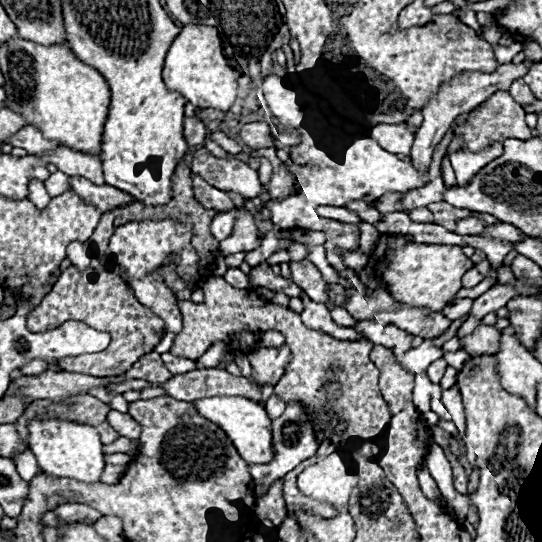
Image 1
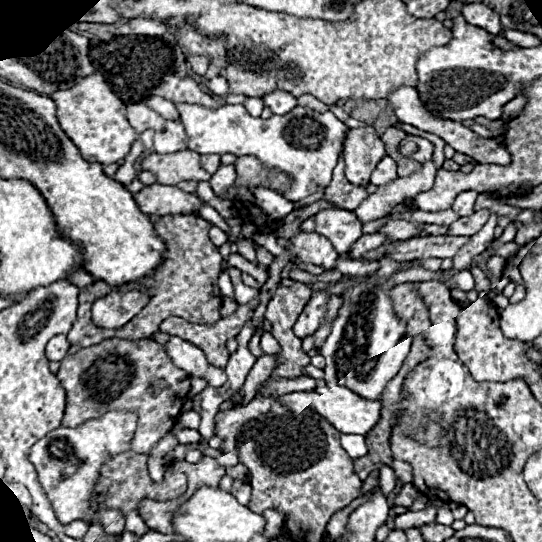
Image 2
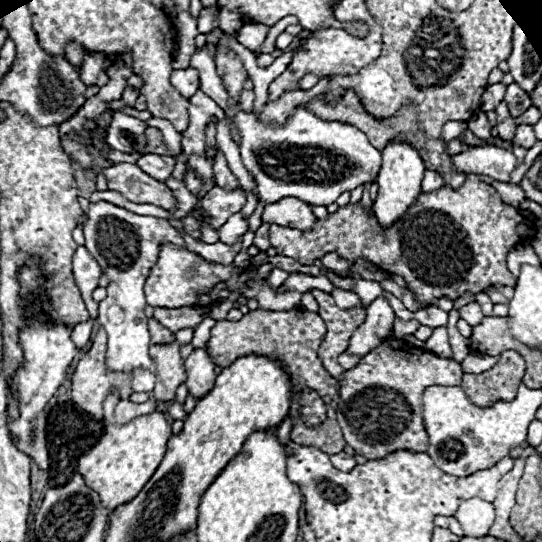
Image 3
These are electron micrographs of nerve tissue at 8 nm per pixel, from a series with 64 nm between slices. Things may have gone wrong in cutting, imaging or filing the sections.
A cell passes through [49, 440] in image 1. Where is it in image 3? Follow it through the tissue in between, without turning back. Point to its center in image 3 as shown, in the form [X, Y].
[540, 313]

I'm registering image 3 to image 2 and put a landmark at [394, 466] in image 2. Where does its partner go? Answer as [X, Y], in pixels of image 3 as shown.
[455, 140]

